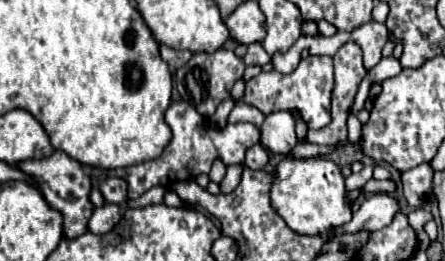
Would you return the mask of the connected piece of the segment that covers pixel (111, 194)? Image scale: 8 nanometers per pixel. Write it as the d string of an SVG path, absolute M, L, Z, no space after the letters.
M107 178L99 184L99 190L109 204L123 204L127 200L127 184L121 178Z

